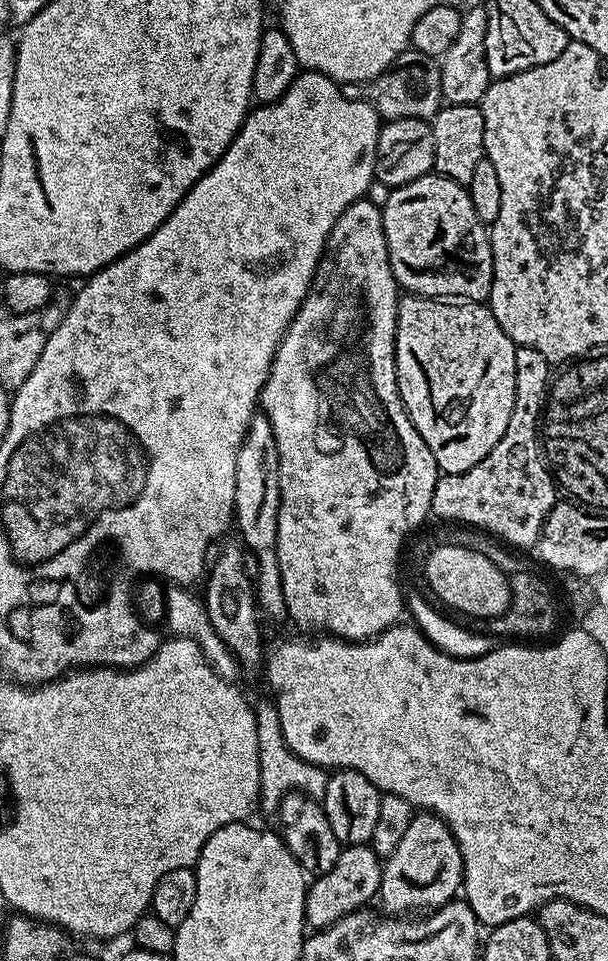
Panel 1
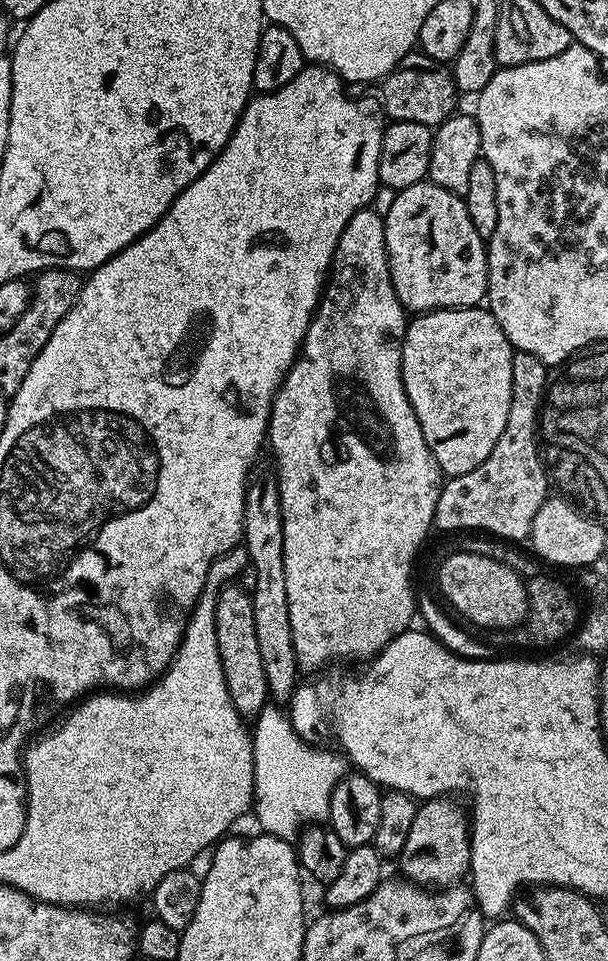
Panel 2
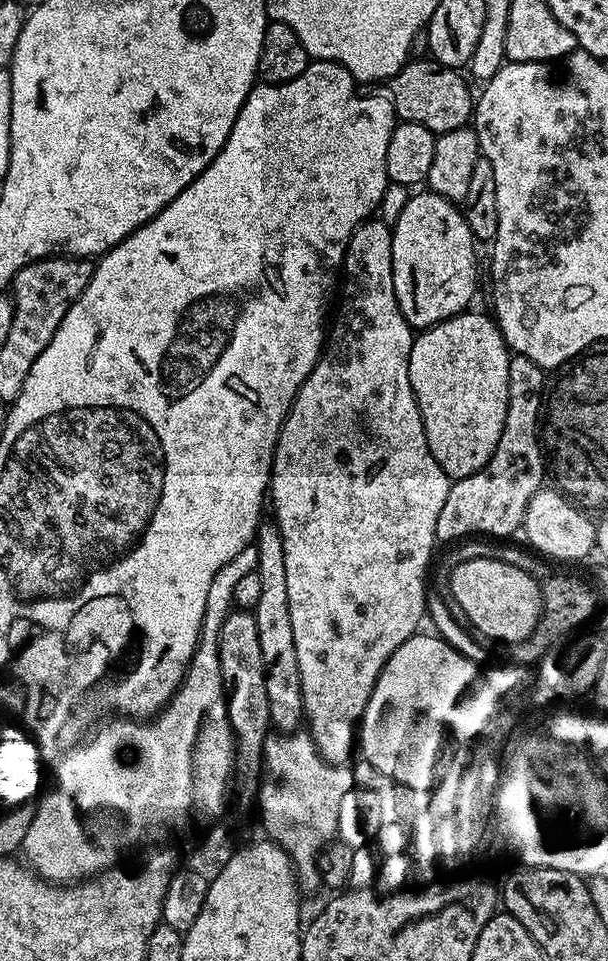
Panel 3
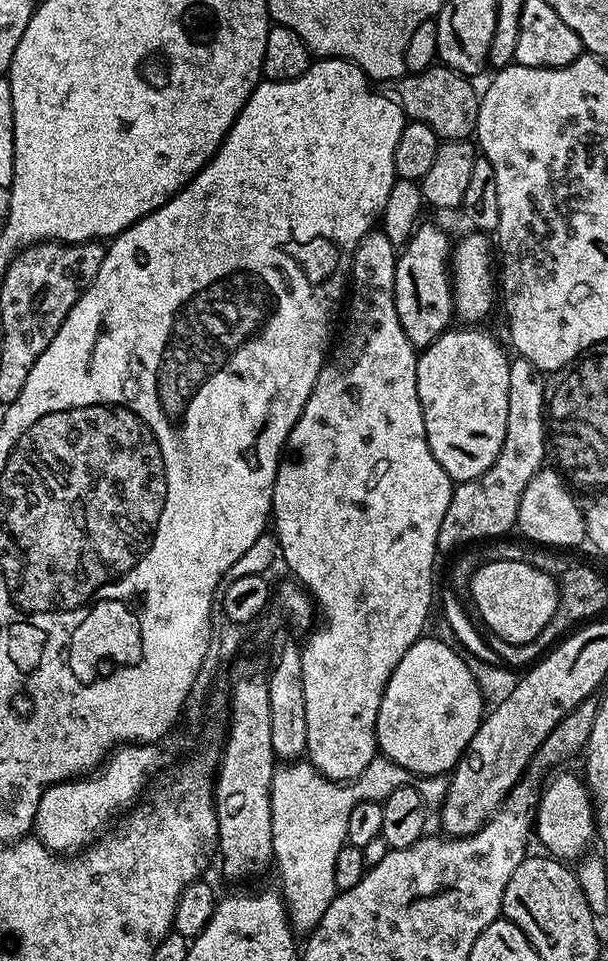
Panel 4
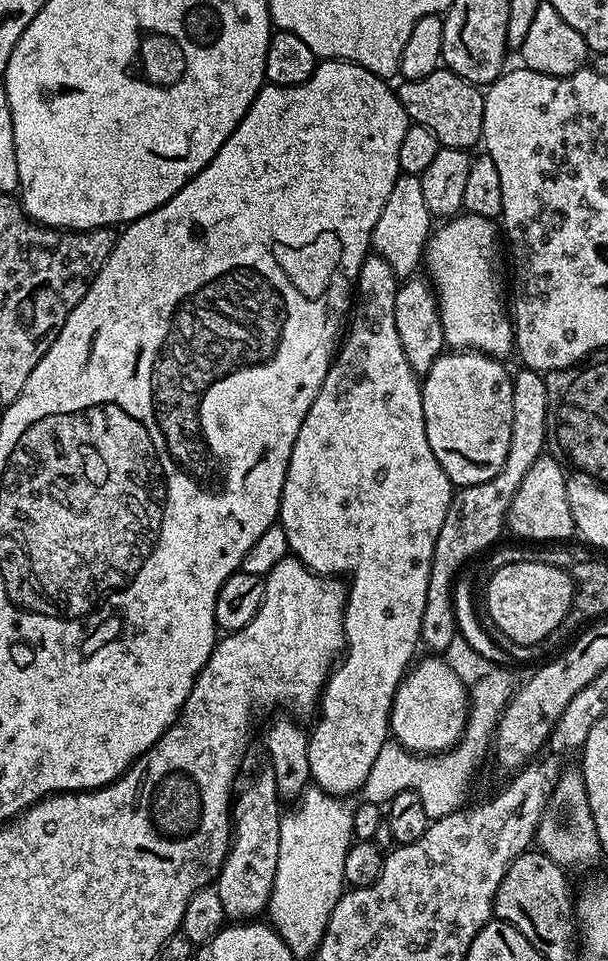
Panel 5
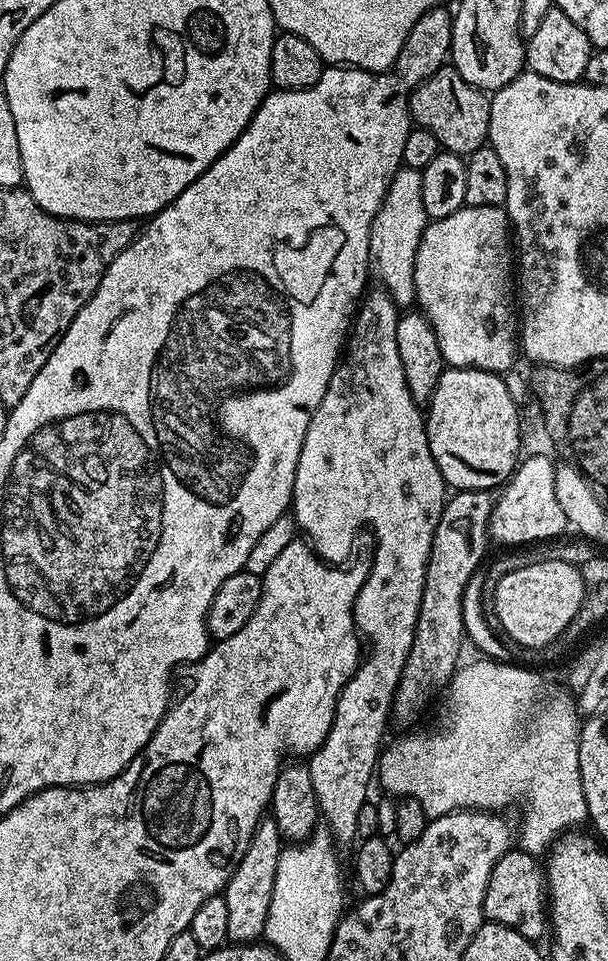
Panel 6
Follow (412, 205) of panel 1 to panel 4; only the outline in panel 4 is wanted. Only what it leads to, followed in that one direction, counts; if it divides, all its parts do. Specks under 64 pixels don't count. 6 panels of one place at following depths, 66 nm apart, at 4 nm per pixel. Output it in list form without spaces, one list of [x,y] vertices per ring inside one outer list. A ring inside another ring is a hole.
[[[417,223],[408,243],[399,249],[394,274],[394,306],[398,310],[398,322],[402,322],[406,338],[417,350],[433,344],[454,320],[450,271],[450,253],[454,244],[451,239],[442,244],[442,238],[450,238],[443,227],[424,223]]]

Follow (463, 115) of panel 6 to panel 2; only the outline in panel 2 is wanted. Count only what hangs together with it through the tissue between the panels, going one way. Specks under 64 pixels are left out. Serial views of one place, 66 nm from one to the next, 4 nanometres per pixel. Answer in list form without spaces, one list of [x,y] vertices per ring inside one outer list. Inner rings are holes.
[[[410,54],[402,58],[400,65],[384,77],[382,87],[384,87],[384,96],[382,95],[384,115],[392,122],[409,120],[435,129],[437,124],[449,120],[457,111],[458,89],[453,73],[441,61],[432,60],[423,54]]]

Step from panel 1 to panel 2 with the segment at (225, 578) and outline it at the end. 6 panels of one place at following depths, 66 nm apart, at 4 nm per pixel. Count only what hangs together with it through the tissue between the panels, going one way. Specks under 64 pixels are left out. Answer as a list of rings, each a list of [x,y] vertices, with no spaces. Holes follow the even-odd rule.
[[[233,582],[221,588],[214,610],[214,634],[218,638],[222,673],[230,698],[243,718],[255,718],[264,704],[269,703],[266,670],[262,670],[262,650],[258,650],[258,633],[254,627],[254,606],[249,589]]]

